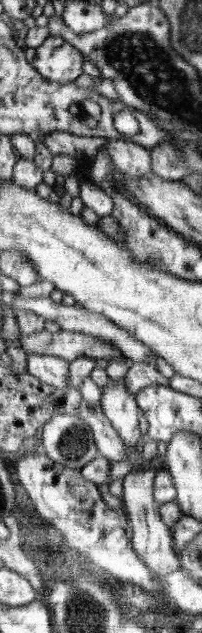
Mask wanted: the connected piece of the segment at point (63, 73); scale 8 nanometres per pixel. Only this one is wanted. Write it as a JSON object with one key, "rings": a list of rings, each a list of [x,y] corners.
{"rings":[[[50,36],[36,48],[32,66],[50,83],[74,83],[83,74],[83,55],[65,39]]]}

